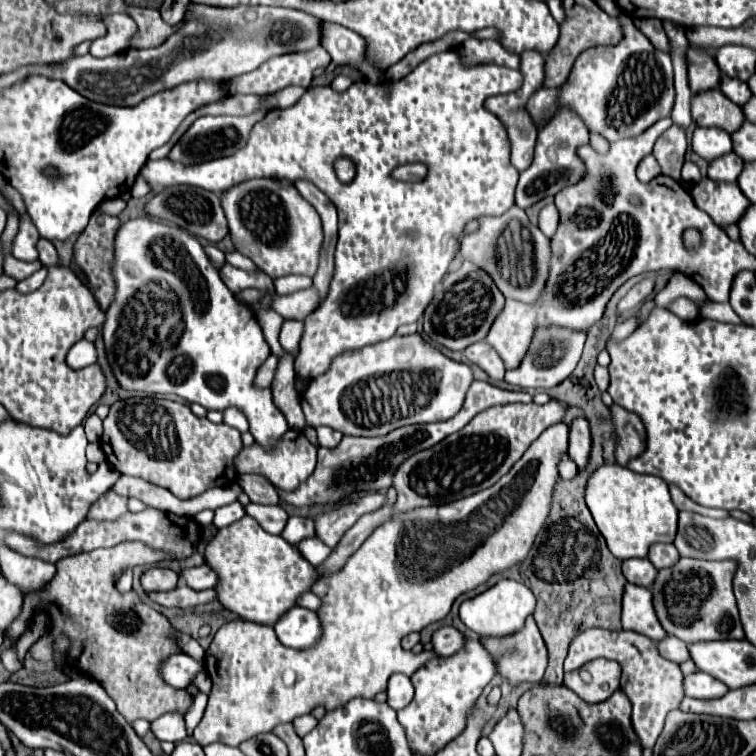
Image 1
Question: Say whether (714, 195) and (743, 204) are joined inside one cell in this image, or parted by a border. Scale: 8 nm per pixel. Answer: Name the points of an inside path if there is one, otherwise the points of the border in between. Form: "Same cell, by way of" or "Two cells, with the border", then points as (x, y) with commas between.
Same cell, by way of (728, 199)

